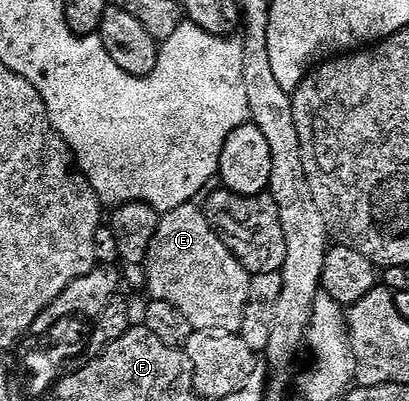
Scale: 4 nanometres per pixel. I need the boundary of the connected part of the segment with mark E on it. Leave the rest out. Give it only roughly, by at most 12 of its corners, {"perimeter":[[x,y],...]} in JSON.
{"perimeter":[[198,203],[160,215],[150,299],[238,333],[252,275]]}

